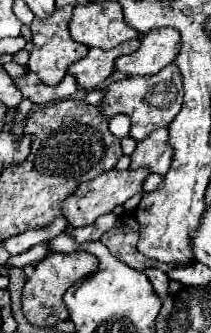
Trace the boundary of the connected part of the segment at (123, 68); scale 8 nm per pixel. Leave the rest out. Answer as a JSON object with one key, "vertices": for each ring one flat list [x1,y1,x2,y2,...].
{"vertices":[[157,29,141,35,141,47,115,61,117,71,127,75,155,75,169,65,181,49,177,29]]}

